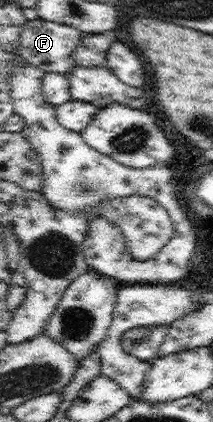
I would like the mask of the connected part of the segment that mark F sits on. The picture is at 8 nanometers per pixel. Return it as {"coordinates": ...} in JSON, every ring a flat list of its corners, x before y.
{"coordinates":[[37,19,29,21,23,32,20,50,29,63,47,72,69,74,77,67,73,52,86,33,71,25]]}

